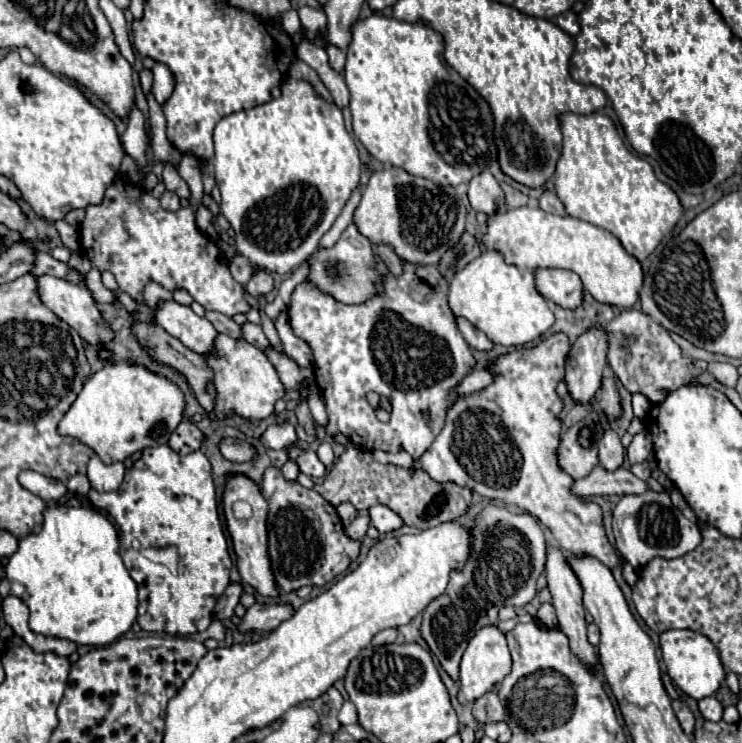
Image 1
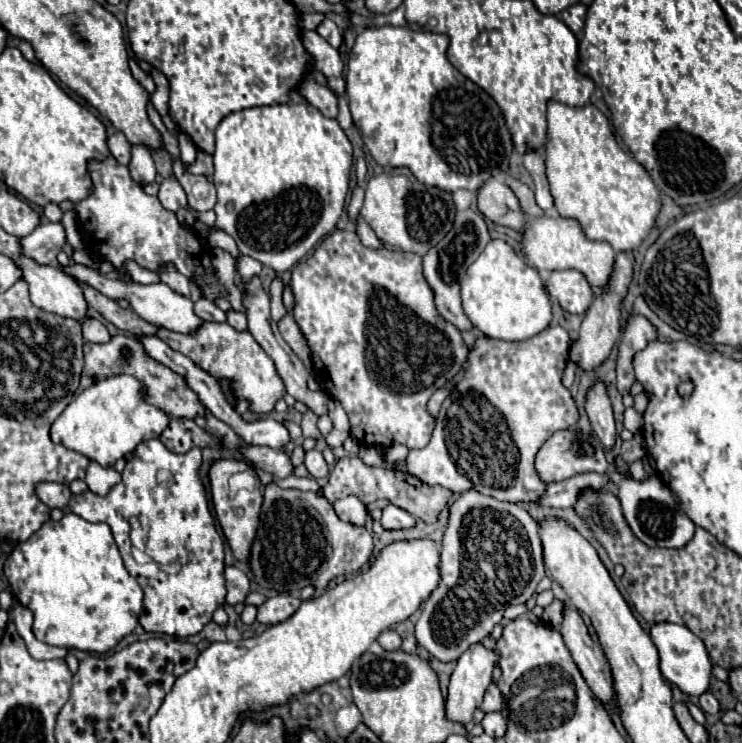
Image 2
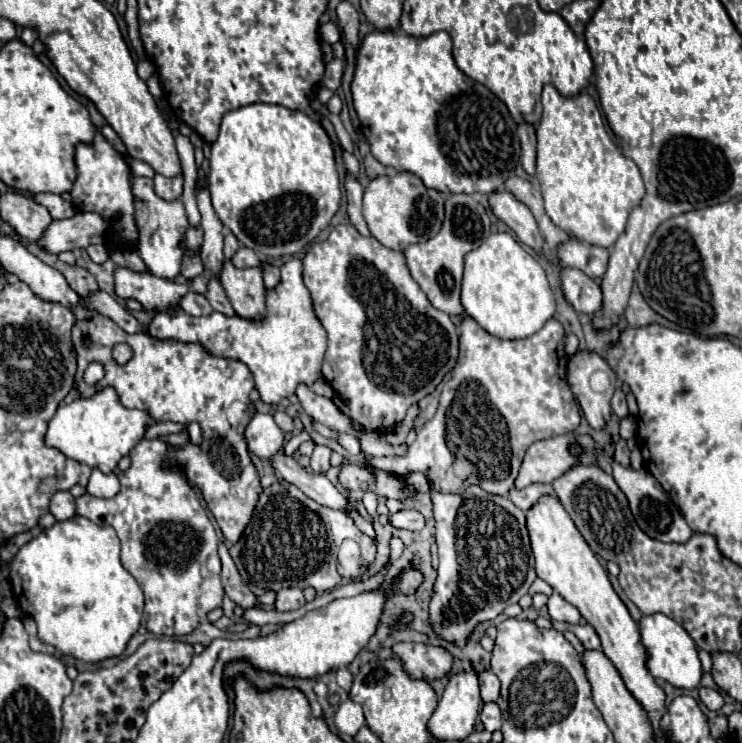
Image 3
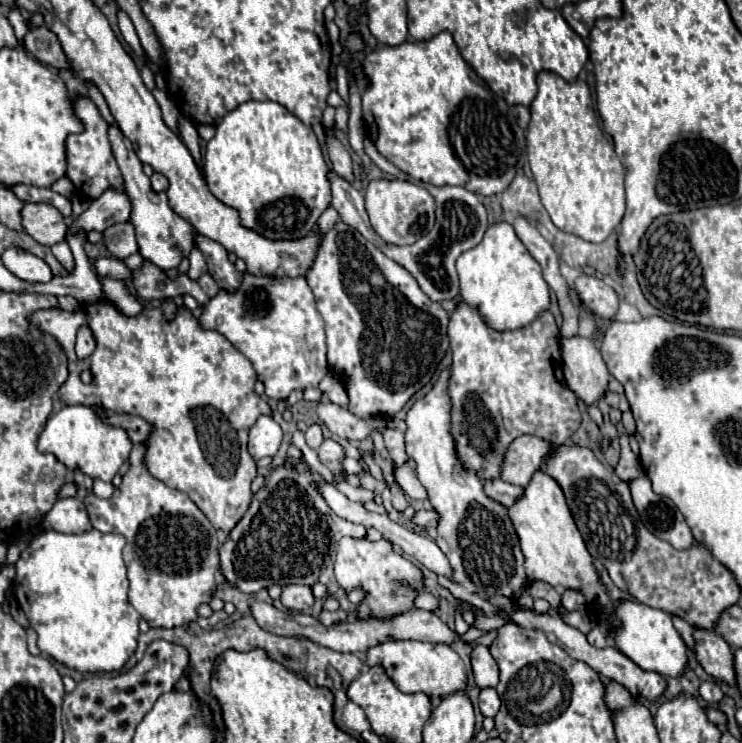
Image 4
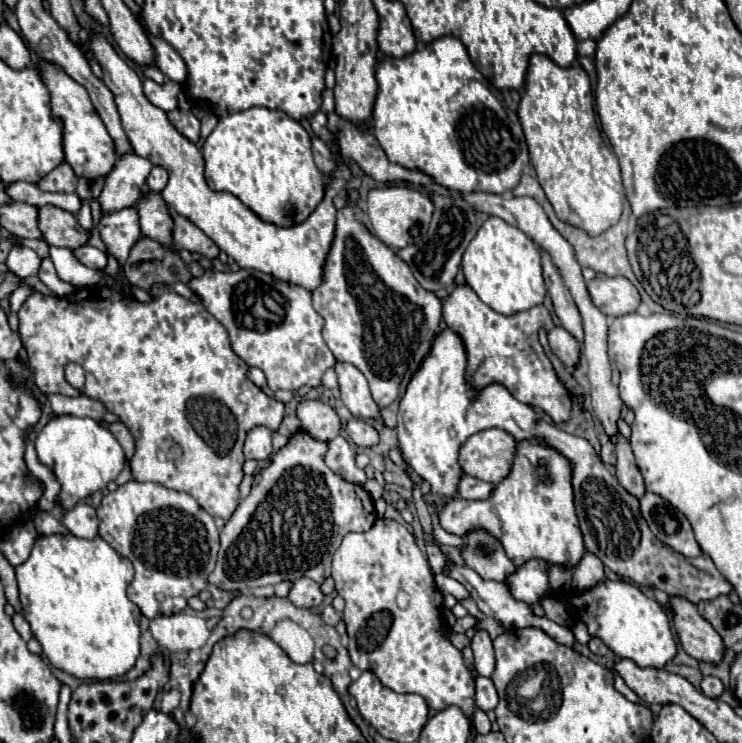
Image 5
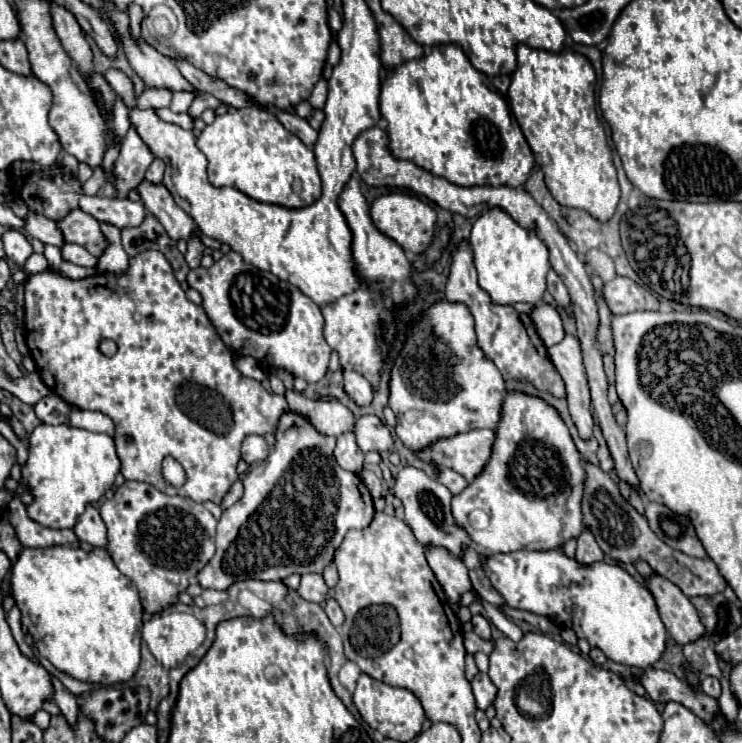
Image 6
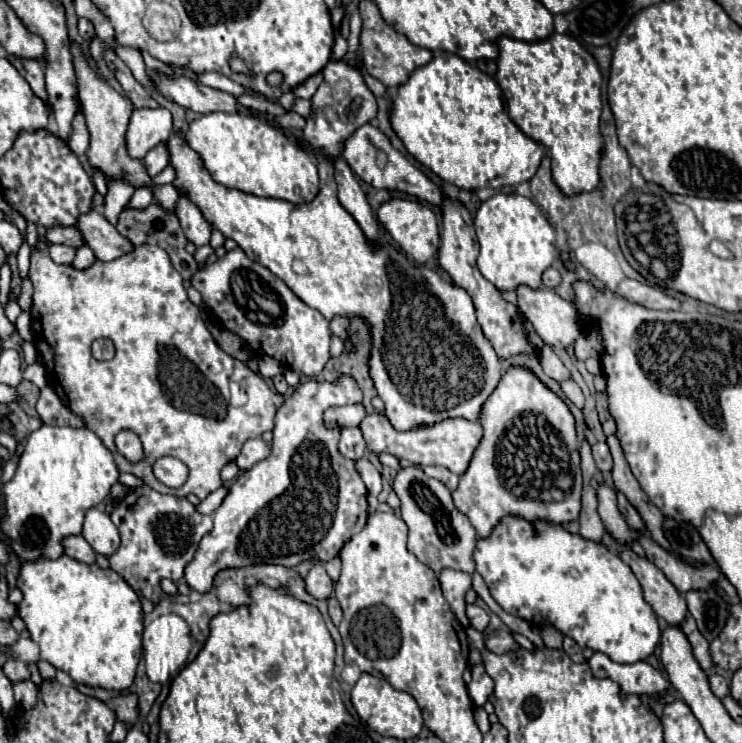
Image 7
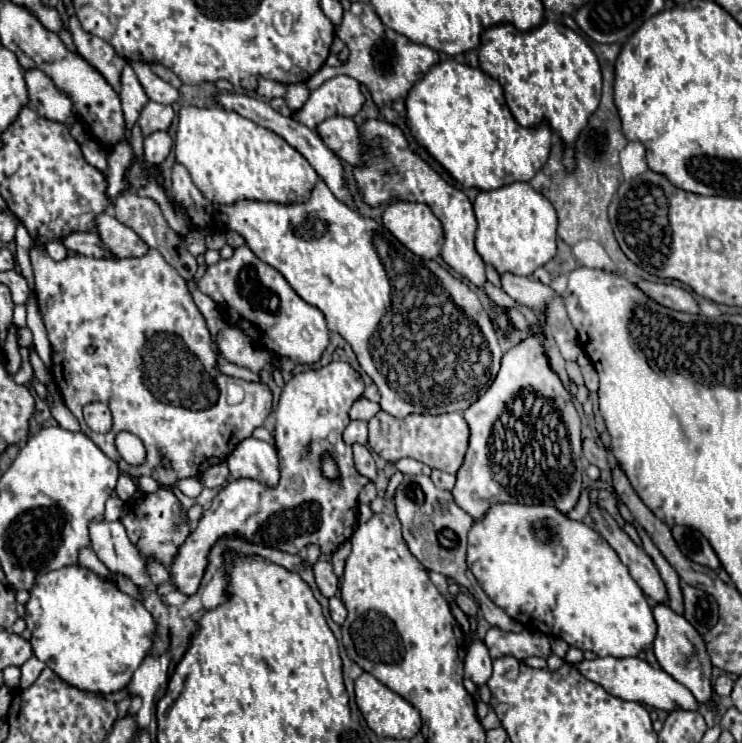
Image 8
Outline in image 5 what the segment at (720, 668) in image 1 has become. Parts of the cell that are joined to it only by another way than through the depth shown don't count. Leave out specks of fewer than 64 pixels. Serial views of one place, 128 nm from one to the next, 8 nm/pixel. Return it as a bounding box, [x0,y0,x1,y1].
[564,580,678,668]

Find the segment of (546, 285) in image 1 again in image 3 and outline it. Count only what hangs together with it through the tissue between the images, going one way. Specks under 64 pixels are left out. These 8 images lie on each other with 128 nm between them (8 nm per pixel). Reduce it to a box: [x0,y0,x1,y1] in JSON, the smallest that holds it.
[560,268,602,314]

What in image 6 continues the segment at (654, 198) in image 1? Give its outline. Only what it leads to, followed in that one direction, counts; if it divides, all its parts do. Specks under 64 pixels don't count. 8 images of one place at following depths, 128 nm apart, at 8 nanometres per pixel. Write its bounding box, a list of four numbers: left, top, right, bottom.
[508,44,620,222]

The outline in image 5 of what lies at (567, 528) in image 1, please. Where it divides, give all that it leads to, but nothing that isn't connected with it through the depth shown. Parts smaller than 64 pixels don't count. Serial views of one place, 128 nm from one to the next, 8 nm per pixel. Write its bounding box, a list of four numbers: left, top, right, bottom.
[444,284,572,424]

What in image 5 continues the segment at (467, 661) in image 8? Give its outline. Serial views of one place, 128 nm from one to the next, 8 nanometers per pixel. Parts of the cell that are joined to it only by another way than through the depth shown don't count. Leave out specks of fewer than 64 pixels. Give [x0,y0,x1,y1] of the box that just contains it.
[476,676,498,712]

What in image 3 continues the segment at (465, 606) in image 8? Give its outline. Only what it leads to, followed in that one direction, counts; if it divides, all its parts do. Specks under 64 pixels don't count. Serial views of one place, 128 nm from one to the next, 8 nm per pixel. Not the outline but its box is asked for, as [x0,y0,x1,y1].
[480,672,500,702]

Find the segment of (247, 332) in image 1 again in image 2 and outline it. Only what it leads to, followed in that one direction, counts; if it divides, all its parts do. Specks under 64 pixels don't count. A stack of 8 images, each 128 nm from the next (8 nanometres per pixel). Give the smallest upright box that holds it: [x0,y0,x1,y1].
[228,312,248,332]

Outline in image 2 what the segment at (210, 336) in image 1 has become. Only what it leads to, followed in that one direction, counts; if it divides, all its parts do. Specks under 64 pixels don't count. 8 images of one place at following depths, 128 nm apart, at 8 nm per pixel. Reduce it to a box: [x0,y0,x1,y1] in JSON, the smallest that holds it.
[62,264,204,334]

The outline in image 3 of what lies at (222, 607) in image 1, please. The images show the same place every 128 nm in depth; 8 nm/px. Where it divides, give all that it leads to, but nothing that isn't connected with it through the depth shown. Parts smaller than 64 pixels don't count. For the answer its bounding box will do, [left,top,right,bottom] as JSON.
[220,544,256,608]

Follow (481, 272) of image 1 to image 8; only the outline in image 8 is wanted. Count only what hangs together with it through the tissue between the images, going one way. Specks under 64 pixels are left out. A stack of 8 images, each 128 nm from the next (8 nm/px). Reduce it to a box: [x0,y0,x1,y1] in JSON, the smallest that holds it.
[474,182,556,276]

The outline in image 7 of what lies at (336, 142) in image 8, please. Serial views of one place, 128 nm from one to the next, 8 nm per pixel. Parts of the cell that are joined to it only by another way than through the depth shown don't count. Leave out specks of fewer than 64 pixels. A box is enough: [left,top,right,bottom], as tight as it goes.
[342,124,446,206]

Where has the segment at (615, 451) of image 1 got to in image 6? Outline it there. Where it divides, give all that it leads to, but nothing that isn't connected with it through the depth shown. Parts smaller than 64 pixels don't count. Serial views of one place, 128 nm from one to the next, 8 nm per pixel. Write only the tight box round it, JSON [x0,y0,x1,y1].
[532,304,564,344]

